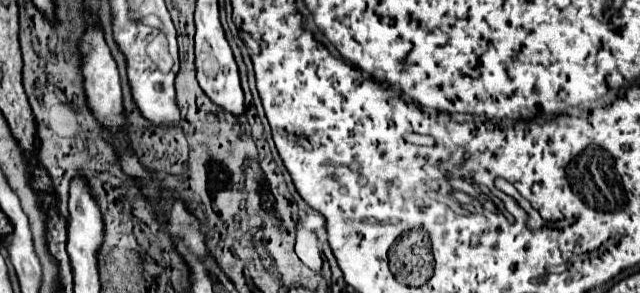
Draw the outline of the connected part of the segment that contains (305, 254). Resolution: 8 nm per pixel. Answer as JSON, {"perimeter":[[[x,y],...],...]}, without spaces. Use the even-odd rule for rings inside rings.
{"perimeter":[[[302,217],[296,219],[296,255],[300,257],[300,261],[306,267],[310,267],[314,271],[322,269],[322,257],[320,257],[320,249],[318,249],[318,237],[316,237],[314,231],[306,229]]]}

